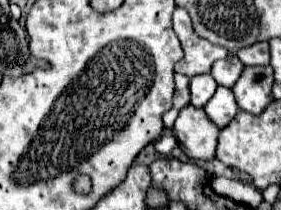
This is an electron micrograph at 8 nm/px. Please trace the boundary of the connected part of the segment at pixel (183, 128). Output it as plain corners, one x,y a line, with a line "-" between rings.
190,104
186,108
182,108
172,132
188,158
212,160
216,156
218,128
206,116
204,110
194,108

